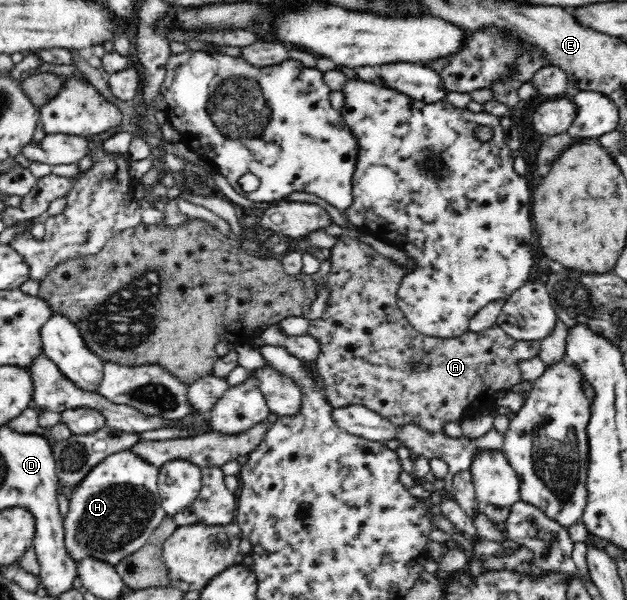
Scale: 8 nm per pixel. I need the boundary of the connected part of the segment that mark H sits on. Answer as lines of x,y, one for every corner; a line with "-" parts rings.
128,450
106,456
103,462
91,468
86,478
69,492
71,493
69,509
66,517
63,518
65,547
75,564
78,565
83,557
93,557
115,567
120,560
133,555
150,539
155,528
161,524
165,516
168,516
161,504
158,476
158,466
149,464
145,459

